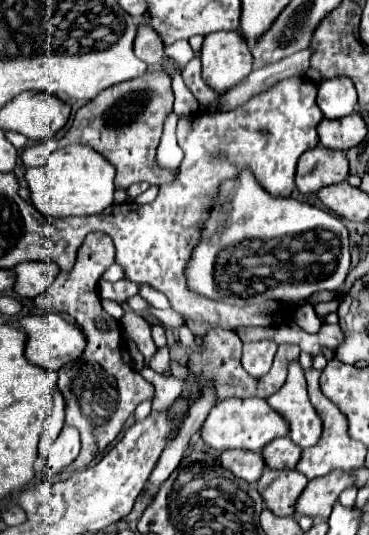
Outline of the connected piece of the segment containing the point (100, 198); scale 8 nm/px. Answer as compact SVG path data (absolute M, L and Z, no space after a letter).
M81 144L53 152L45 166L27 168L25 180L31 190L31 202L47 218L93 216L113 204L115 168L103 156L97 156L93 148L81 148Z

